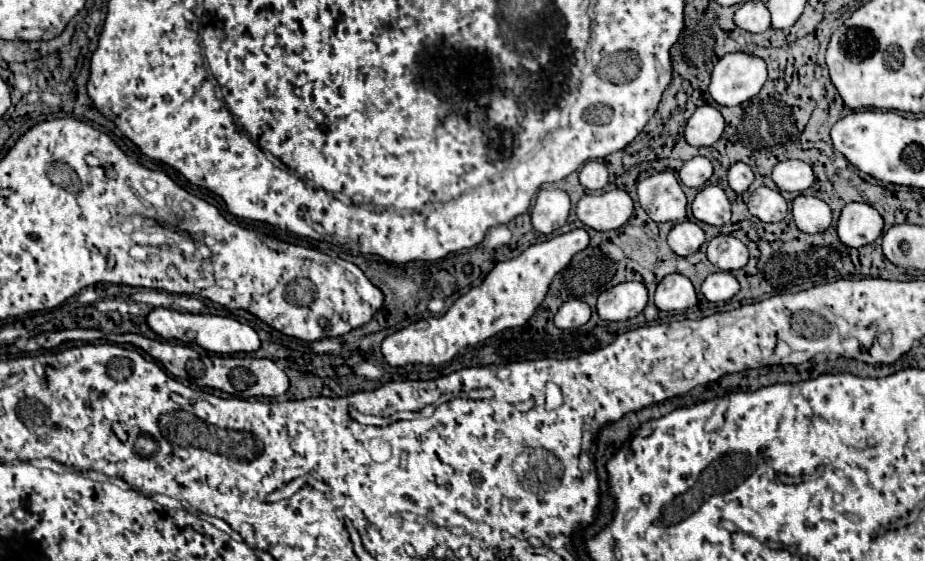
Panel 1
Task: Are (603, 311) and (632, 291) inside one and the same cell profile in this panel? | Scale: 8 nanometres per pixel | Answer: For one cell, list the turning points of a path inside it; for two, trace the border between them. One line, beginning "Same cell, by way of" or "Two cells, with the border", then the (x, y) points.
Same cell, by way of (621, 309)

